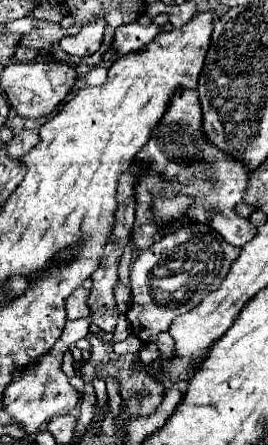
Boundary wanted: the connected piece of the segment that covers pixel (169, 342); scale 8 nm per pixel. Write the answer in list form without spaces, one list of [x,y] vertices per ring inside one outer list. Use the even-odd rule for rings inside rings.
[[[161,332],[158,334],[157,347],[163,355],[162,358],[168,359],[173,355],[175,342],[168,332]]]

